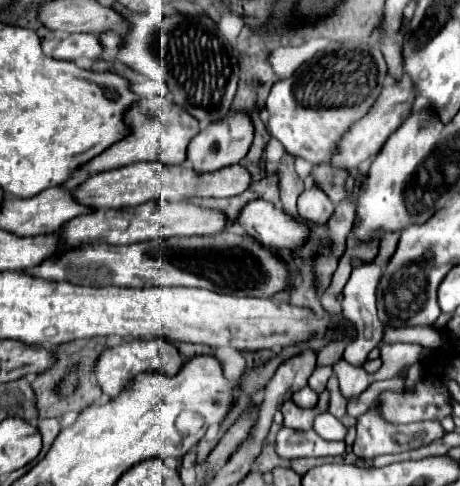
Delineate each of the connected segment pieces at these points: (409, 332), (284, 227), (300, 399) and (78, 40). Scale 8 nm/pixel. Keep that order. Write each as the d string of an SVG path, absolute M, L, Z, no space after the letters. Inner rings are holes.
M386 326L378 350L384 344L394 344L394 342L410 342L410 344L420 344L424 348L438 348L442 344L442 334L430 326L402 326L402 328Z
M261 199L249 202L238 214L236 222L266 248L290 250L300 246L308 236L310 228L296 222L284 210L276 208L272 202Z
M304 386L302 390L298 390L292 400L300 406L300 408L312 408L316 402L318 402L318 394L310 388L310 386Z
M70 34L52 50L52 58L56 60L78 60L88 58L96 60L102 52L98 36L92 34Z

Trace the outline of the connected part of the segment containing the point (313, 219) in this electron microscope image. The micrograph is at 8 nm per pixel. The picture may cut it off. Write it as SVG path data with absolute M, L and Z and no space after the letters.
M316 186L308 188L298 198L298 216L306 224L312 226L326 224L332 212L334 212L334 204L326 198L326 194L322 194L322 190L316 190Z

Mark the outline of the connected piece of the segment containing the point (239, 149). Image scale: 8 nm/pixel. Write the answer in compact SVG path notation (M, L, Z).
M232 114L226 122L214 122L214 124L216 126L206 126L198 136L194 136L188 146L186 166L198 174L208 174L224 166L238 164L246 156L252 142L252 126L244 114Z

